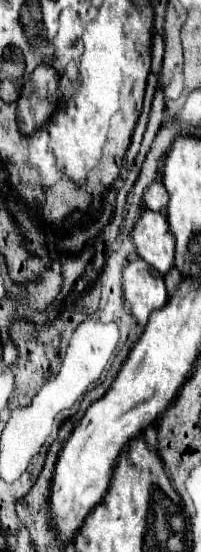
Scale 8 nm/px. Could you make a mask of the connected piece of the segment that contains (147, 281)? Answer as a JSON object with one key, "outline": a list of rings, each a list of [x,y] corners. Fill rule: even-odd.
{"outline":[[[142,258],[130,262],[124,268],[124,300],[138,324],[146,326],[150,312],[162,308],[168,300],[162,274],[156,274]]]}

